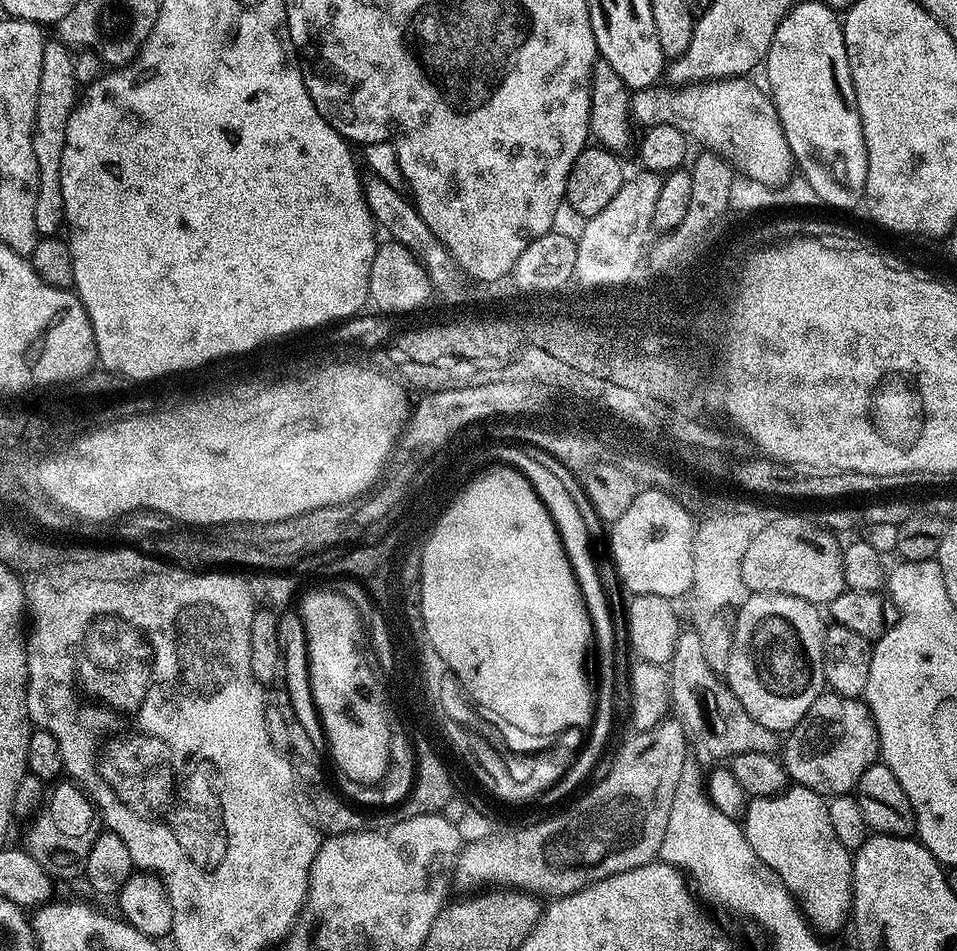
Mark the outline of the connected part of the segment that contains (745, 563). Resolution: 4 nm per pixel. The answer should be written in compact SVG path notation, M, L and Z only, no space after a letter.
M780 516L769 519L765 528L755 534L753 540L741 556L741 580L748 587L749 593L777 592L802 598L817 606L828 606L844 587L844 553L842 544L832 532L820 528L808 516Z

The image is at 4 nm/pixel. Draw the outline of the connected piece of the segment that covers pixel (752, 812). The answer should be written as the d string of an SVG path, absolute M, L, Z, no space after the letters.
M792 784L776 796L753 796L749 799L742 817L742 827L754 854L782 878L784 885L792 891L805 913L824 928L838 928L849 919L852 907L852 861L853 853L834 834L830 823L828 800L820 793Z

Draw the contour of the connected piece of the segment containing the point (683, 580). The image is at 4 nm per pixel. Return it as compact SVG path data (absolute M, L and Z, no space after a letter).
M658 489L638 494L634 502L630 502L626 514L610 528L610 559L616 565L621 585L632 594L658 594L669 598L688 594L694 582L696 529L694 516L670 494Z

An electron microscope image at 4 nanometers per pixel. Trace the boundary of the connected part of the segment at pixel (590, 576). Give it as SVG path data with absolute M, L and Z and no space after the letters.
M520 448L503 449L503 463L521 472L530 483L532 489L538 494L538 498L546 506L550 518L556 523L556 529L560 535L562 546L568 555L570 566L576 575L576 581L580 584L581 589L586 593L586 603L588 606L588 619L592 621L592 635L594 644L601 648L602 651L611 653L616 647L618 639L616 628L612 625L613 609L609 608L604 593L600 591L600 573L598 571L597 557L592 557L592 544L594 538L586 530L586 521L582 519L582 514L578 510L578 505L574 503L574 498L566 491L566 486L562 486L562 481L550 472L550 470L532 456L531 451L523 452Z

